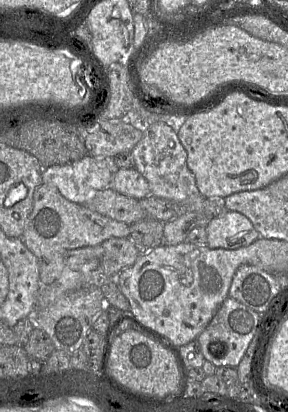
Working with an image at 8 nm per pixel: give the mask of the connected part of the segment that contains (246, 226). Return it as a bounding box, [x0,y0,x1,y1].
[205,211,260,249]

